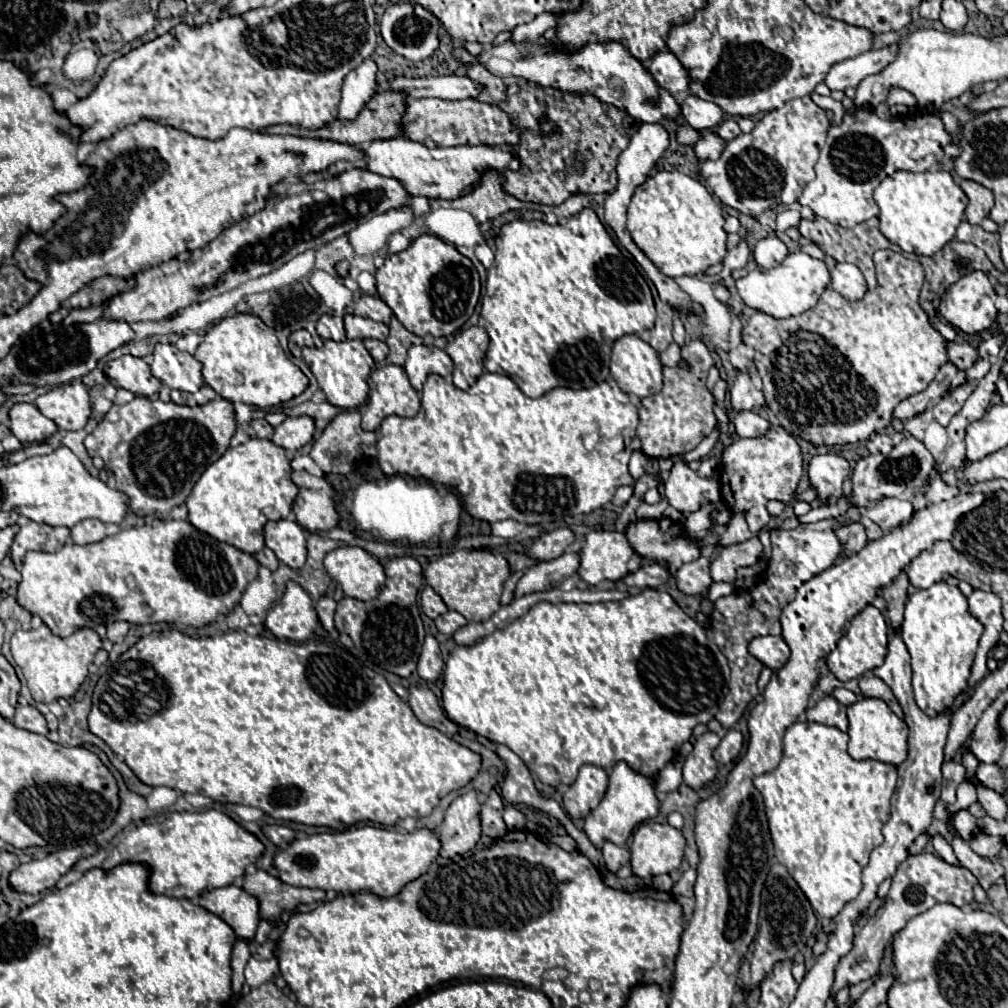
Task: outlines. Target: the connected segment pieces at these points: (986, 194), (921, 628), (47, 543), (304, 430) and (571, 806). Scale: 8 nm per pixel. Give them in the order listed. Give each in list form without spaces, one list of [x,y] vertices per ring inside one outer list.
[[[963,180],[961,188],[969,198],[969,204],[967,204],[967,210],[965,210],[967,222],[981,224],[981,220],[993,208],[993,192],[989,188],[985,188],[983,184],[973,182],[973,180]]]
[[[937,582],[909,596],[901,636],[911,654],[915,702],[927,716],[943,714],[953,704],[955,696],[967,688],[981,634],[983,624],[967,612],[967,598],[957,586]]]
[[[27,522],[17,532],[13,544],[11,544],[11,560],[15,566],[23,564],[25,552],[29,550],[41,550],[41,552],[57,552],[63,548],[63,544],[69,540],[69,528],[63,526],[49,526],[49,524],[37,524]]]
[[[309,416],[287,418],[275,428],[271,442],[281,446],[283,450],[299,450],[313,440],[313,430],[313,420]]]
[[[585,764],[577,780],[563,792],[563,810],[575,820],[585,818],[605,796],[607,782],[609,776],[603,768]]]

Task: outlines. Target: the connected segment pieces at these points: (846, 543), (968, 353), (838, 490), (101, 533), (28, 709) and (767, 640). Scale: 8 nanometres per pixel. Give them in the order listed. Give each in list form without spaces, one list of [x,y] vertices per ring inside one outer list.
[[[851,522],[851,524],[839,526],[835,530],[835,536],[841,542],[841,554],[839,554],[841,558],[847,558],[847,556],[863,550],[867,546],[867,542],[869,542],[861,522]]]
[[[947,342],[947,358],[959,370],[967,370],[977,360],[977,352],[967,342],[963,342],[963,344],[959,344],[959,342]]]
[[[827,452],[809,460],[807,474],[811,488],[817,490],[817,500],[825,504],[829,498],[839,498],[843,494],[843,482],[851,474],[851,466],[841,454]]]
[[[87,518],[87,520],[81,520],[79,524],[75,524],[71,528],[71,540],[75,544],[93,544],[93,542],[99,542],[105,538],[105,524],[97,518]]]
[[[17,706],[15,716],[13,716],[13,724],[17,728],[29,730],[29,732],[37,732],[37,734],[47,734],[47,722],[43,718],[43,714],[35,708],[35,706]]]
[[[759,636],[749,644],[751,656],[755,656],[763,666],[779,670],[789,660],[789,648],[781,636]]]

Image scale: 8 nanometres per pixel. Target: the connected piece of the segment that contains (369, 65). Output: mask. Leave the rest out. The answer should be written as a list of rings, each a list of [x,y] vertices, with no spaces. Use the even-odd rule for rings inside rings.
[[[367,58],[359,68],[349,72],[343,82],[343,98],[339,104],[339,120],[355,120],[355,116],[361,112],[363,104],[371,100],[375,94],[375,74],[377,66],[371,58]]]

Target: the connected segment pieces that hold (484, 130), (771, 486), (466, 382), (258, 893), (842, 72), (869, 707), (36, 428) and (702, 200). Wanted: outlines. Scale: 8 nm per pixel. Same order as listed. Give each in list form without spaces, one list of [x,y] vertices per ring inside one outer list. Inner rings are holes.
[[[421,98],[409,100],[407,112],[403,116],[403,136],[421,142],[427,148],[437,146],[461,146],[461,144],[519,144],[521,128],[495,104],[483,104],[473,98],[465,100],[441,100],[441,98]]]
[[[781,426],[767,432],[763,438],[738,438],[721,452],[721,498],[729,502],[733,512],[747,512],[747,524],[753,534],[759,534],[771,520],[765,504],[769,500],[793,500],[795,488],[803,472],[801,450],[795,438]]]
[[[471,326],[454,334],[445,352],[455,362],[453,382],[457,388],[467,390],[481,376],[487,346],[489,334],[481,326]]]
[[[249,870],[243,874],[243,890],[259,900],[261,920],[277,920],[281,912],[289,912],[299,904],[321,902],[325,892],[283,884],[275,874],[265,870]]]
[[[897,42],[891,46],[883,46],[879,50],[869,50],[855,58],[843,60],[829,70],[825,84],[829,86],[829,90],[845,90],[849,86],[857,88],[863,78],[871,74],[879,74],[887,64],[891,64],[891,60],[895,60],[895,52],[899,52]]]
[[[861,698],[847,706],[849,718],[849,756],[855,760],[881,760],[889,764],[901,764],[907,758],[907,724],[893,714],[893,710],[881,698]]]
[[[15,404],[9,416],[11,416],[11,432],[23,444],[45,442],[59,430],[57,424],[47,416],[43,416],[35,404]]]
[[[657,172],[633,194],[627,230],[649,260],[669,278],[697,276],[727,256],[721,202],[695,178],[681,172]]]

